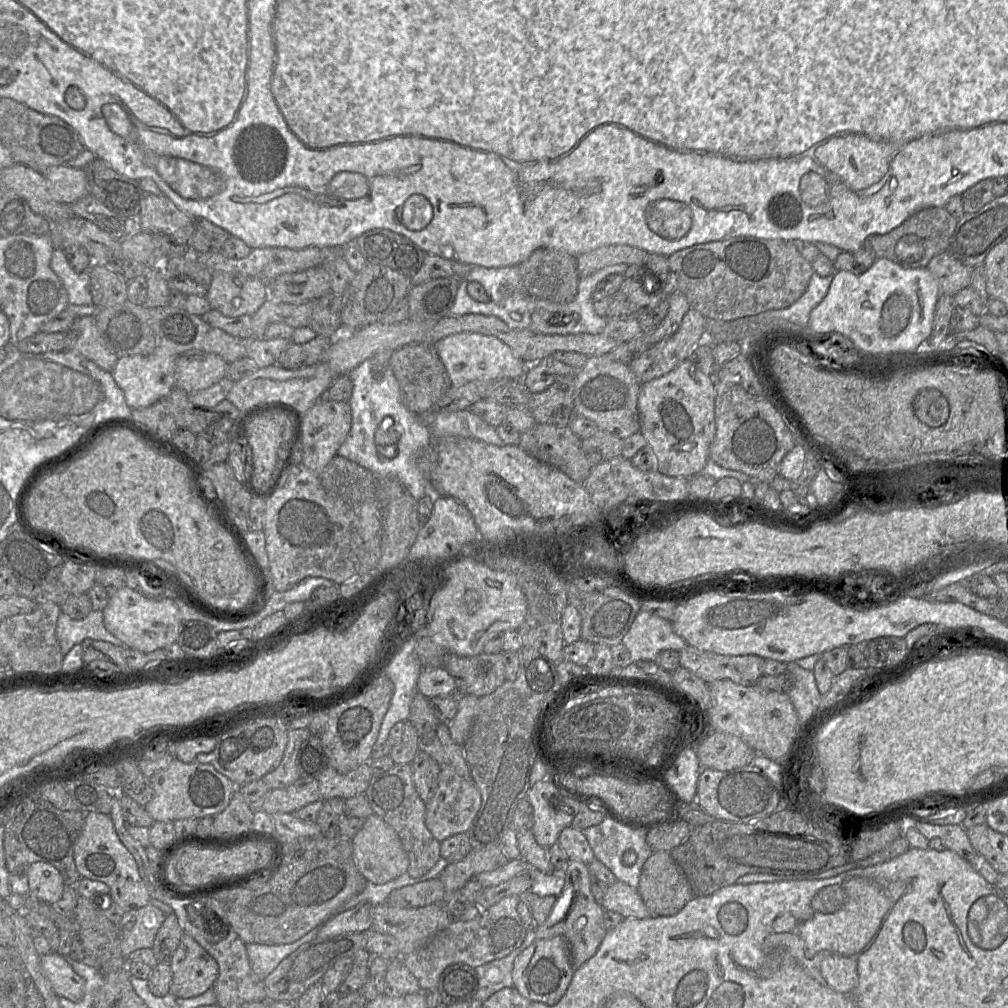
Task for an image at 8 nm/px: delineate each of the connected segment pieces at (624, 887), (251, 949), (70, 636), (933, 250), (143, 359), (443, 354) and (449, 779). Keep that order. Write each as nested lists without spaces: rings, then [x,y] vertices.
[[[619,880],[609,885],[600,904],[605,910],[617,912],[624,918],[651,916],[638,890]]]
[[[314,928],[300,939],[287,944],[246,944],[246,952],[253,972],[260,978],[265,978],[286,956],[295,951],[301,944],[312,940],[316,936],[317,929]]]
[[[93,609],[81,620],[72,619],[61,612],[56,624],[56,638],[63,655],[74,645],[81,644],[84,639],[102,640],[116,646],[124,646],[120,639],[105,628],[103,610]]]
[[[928,207],[917,211],[890,232],[874,234],[867,239],[877,258],[887,258],[904,268],[923,268],[934,256],[948,250],[957,221],[945,207]]]
[[[134,355],[118,359],[111,373],[131,409],[151,406],[175,388],[175,360],[177,357],[172,355]]]
[[[476,332],[448,335],[434,344],[451,385],[460,387],[476,380],[510,379],[522,381],[528,364],[516,357],[511,348],[494,336]]]
[[[441,766],[438,786],[426,803],[425,823],[434,838],[444,841],[458,833],[467,832],[481,807],[481,794],[475,783],[460,777],[451,766]]]

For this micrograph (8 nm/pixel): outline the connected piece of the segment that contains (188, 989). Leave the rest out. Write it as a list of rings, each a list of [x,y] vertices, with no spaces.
[[[185,933],[169,965],[172,971],[170,994],[176,998],[187,999],[205,993],[219,973],[215,959]]]

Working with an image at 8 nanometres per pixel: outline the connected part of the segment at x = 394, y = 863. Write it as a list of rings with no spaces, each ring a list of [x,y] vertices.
[[[375,813],[364,820],[362,828],[351,839],[351,843],[357,869],[368,882],[383,884],[408,870],[409,858],[398,834]]]

